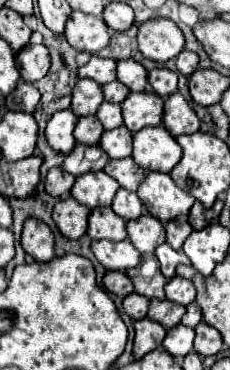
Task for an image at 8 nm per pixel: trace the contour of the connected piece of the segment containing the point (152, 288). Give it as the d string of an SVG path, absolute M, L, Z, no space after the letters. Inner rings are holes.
M134 267L134 269L128 269L126 275L132 279L136 293L140 293L140 295L144 295L144 297L148 297L148 299L164 299L166 277L164 277L160 271L158 271L154 277L144 279L144 277L140 275L138 267Z

